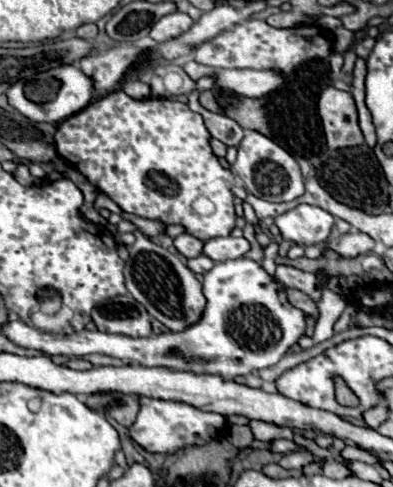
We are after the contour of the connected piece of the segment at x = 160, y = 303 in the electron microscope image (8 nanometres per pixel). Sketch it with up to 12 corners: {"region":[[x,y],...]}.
{"region":[[139,231],[125,287],[171,331],[205,307],[191,269]]}

